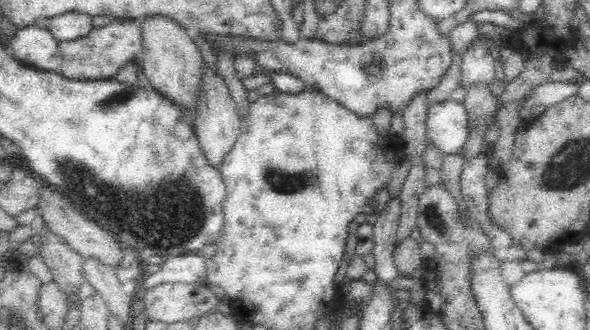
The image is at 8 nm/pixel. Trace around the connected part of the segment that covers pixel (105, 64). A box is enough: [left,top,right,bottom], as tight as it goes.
[59,19,139,79]

